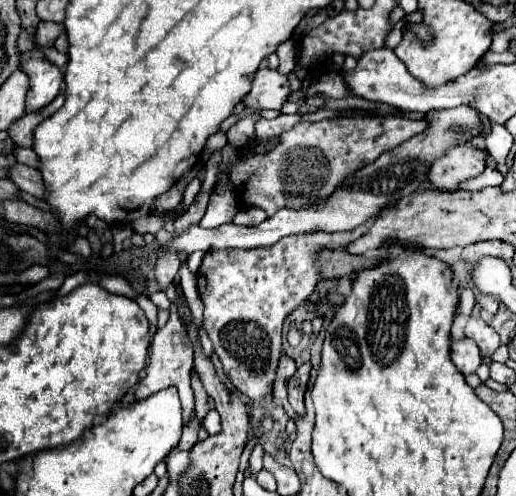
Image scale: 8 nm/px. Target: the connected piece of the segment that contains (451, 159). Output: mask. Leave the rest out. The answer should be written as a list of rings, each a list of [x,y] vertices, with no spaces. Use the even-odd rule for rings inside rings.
[[[469,141],[455,145],[431,165],[427,181],[435,191],[455,191],[465,179],[473,179],[483,173],[487,165],[485,159],[487,151],[483,147],[475,147]]]

